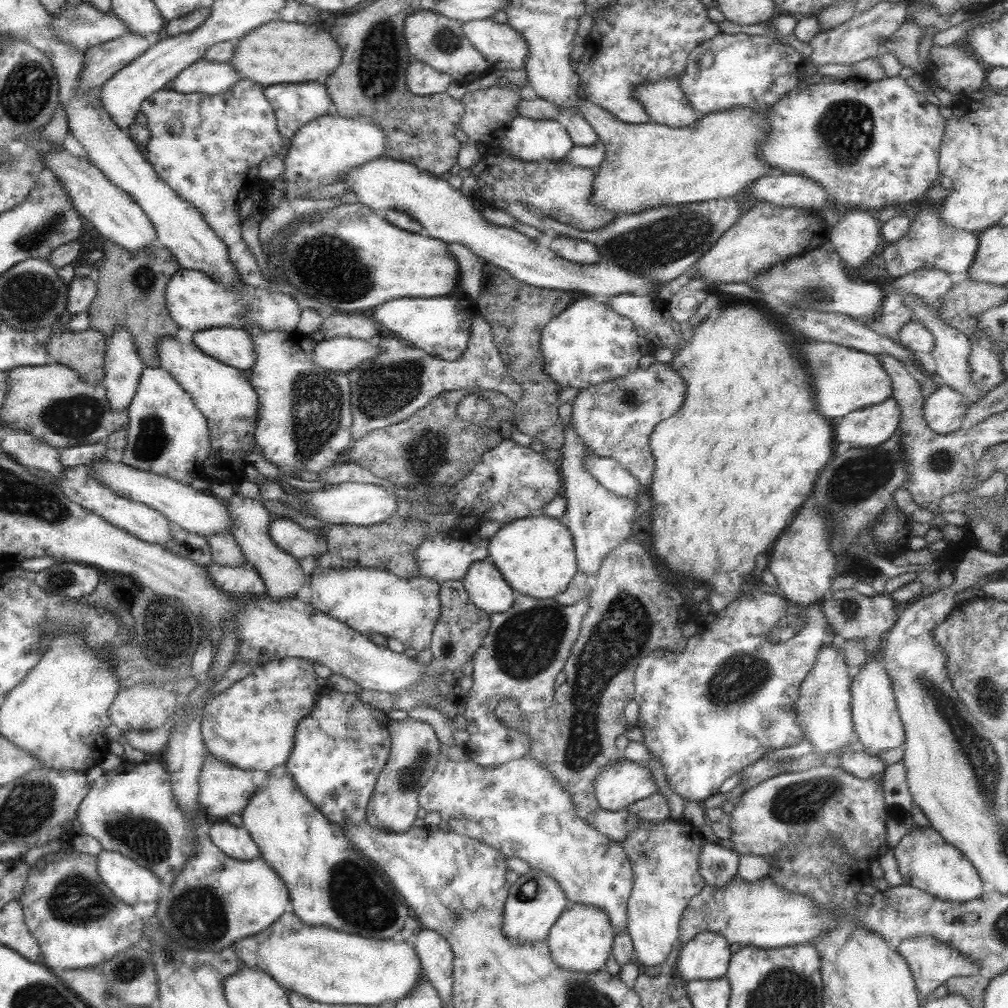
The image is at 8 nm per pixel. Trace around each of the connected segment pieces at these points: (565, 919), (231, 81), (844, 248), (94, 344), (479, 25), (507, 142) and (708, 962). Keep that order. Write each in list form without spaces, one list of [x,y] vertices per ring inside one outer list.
[[[576,904],[568,907],[556,919],[546,938],[552,961],[564,970],[592,974],[608,961],[613,947],[615,934],[608,915],[598,907]]]
[[[201,59],[184,68],[173,78],[169,87],[183,95],[190,93],[214,95],[230,90],[239,79],[238,71],[230,63],[208,62]]]
[[[862,209],[842,212],[838,223],[829,228],[829,243],[840,255],[846,270],[860,273],[881,245],[881,222]]]
[[[92,328],[83,332],[60,330],[46,344],[48,364],[58,362],[79,374],[82,381],[96,385],[104,378],[107,339]]]
[[[492,18],[471,20],[462,23],[462,31],[497,73],[525,66],[528,42],[508,23],[500,24]]]
[[[518,115],[510,120],[510,126],[504,136],[497,140],[497,149],[524,162],[547,162],[564,160],[566,154],[574,148],[568,131],[556,119],[531,119]]]
[[[702,932],[685,942],[676,968],[685,981],[715,981],[729,972],[732,950],[720,934]]]

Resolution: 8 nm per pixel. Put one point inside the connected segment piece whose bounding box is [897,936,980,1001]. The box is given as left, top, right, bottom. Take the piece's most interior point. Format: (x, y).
(932, 963)

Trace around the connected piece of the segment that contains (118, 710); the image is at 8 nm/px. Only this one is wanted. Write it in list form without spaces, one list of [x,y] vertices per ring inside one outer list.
[[[136,684],[130,688],[120,688],[107,711],[111,724],[121,731],[154,730],[160,728],[178,706],[173,691]]]

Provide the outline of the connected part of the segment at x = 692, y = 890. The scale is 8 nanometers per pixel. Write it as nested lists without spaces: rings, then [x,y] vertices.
[[[667,820],[662,823],[643,822],[638,830],[632,830],[624,842],[624,853],[633,873],[633,890],[627,902],[627,935],[633,942],[634,958],[644,966],[661,966],[666,962],[668,954],[672,952],[674,944],[678,942],[679,924],[682,913],[688,902],[705,888],[705,881],[699,871],[700,849],[704,843],[704,837],[699,828],[690,824],[680,824]]]

